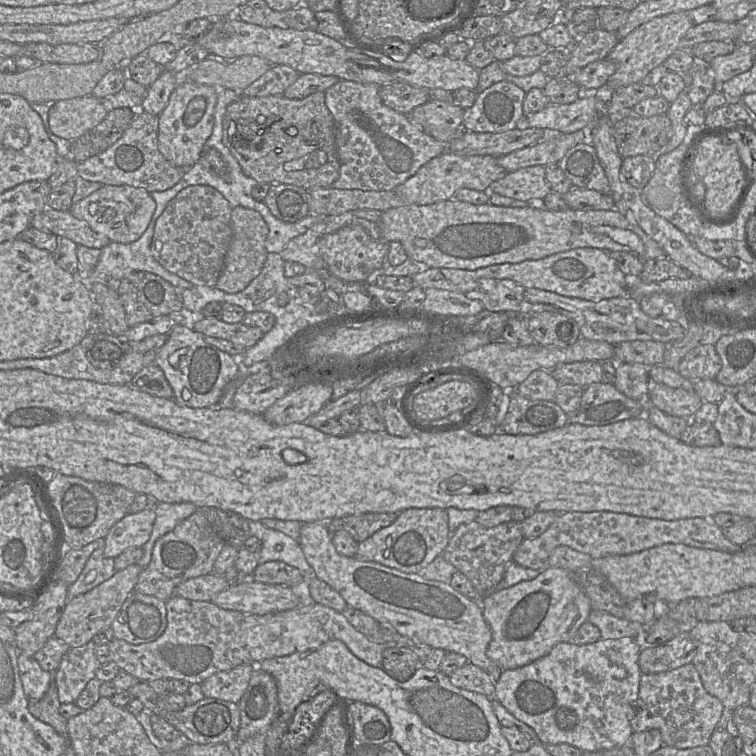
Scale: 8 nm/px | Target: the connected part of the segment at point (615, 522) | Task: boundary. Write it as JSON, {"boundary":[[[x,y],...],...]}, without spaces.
{"boundary":[[[611,511],[558,513],[555,521],[534,539],[524,539],[514,553],[513,561],[537,571],[550,567],[549,558],[558,546],[568,546],[597,559],[611,555],[627,555],[666,543],[736,553],[742,547],[731,542],[719,526],[709,518],[695,517],[663,520]]]}

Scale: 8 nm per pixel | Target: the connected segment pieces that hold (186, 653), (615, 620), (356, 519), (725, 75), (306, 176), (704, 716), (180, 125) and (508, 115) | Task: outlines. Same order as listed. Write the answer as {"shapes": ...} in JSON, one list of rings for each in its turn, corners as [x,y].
{"shapes":[[[[173,595],[166,601],[166,617],[165,631],[152,642],[134,645],[124,640],[113,639],[109,643],[112,661],[122,671],[131,674],[142,682],[157,679],[178,679],[190,684],[202,684],[215,673],[228,671],[243,664],[259,664],[267,659],[312,650],[330,640],[342,641],[357,658],[370,666],[382,668],[383,652],[386,648],[383,644],[369,640],[364,634],[356,630],[341,612],[311,602],[306,596],[303,596],[301,605],[292,610],[254,615],[223,609],[212,601],[195,601]]],[[[591,610],[587,621],[597,626],[602,639],[619,639],[623,637],[641,639],[645,630],[645,627],[638,623],[599,610]]],[[[365,513],[333,519],[326,524],[331,534],[345,531],[360,543],[381,528],[391,525],[398,515],[399,513]]],[[[735,43],[735,49],[732,53],[718,56],[709,64],[715,76],[716,89],[722,83],[748,71],[753,66],[755,60],[752,55],[751,44]]],[[[316,92],[303,99],[288,99],[283,95],[241,95],[226,109],[223,118],[223,143],[237,159],[244,174],[258,183],[289,184],[310,191],[315,188],[329,188],[339,177],[335,123],[326,107],[324,92]]],[[[691,662],[666,672],[641,674],[636,713],[630,725],[633,732],[658,729],[664,745],[678,749],[695,748],[709,743],[723,709],[721,701],[705,690]]],[[[179,81],[169,101],[158,116],[158,149],[172,165],[188,169],[200,158],[206,141],[212,135],[218,89],[187,81]]],[[[506,79],[476,94],[474,104],[463,109],[465,131],[501,133],[522,126],[525,92]]]]}

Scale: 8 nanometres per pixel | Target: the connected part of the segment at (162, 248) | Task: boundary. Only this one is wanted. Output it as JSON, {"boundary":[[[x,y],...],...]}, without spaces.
{"boundary":[[[213,187],[184,188],[168,202],[156,220],[150,244],[152,256],[166,270],[193,285],[214,287],[232,238],[231,212],[229,202]]]}

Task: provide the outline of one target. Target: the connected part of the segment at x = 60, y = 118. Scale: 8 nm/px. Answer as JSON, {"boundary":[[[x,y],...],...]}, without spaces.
{"boundary":[[[93,95],[61,100],[50,105],[49,127],[55,136],[73,141],[96,127],[107,113]]]}

